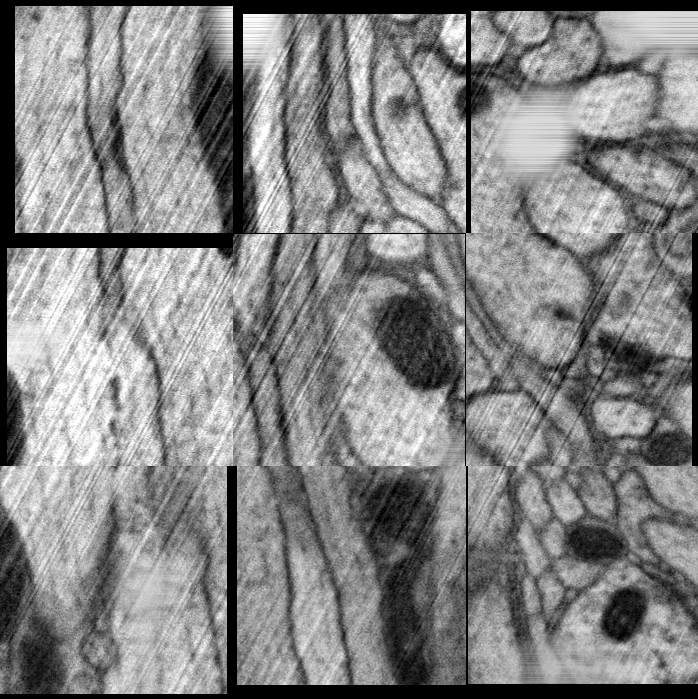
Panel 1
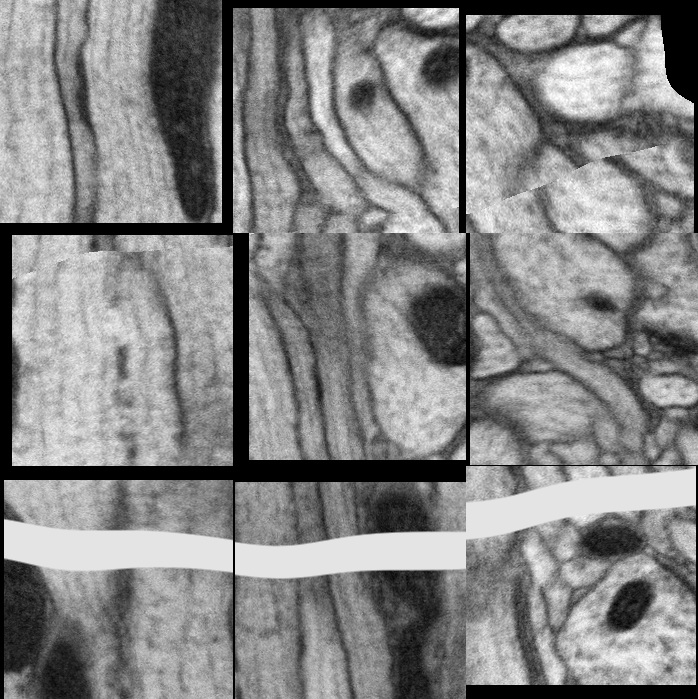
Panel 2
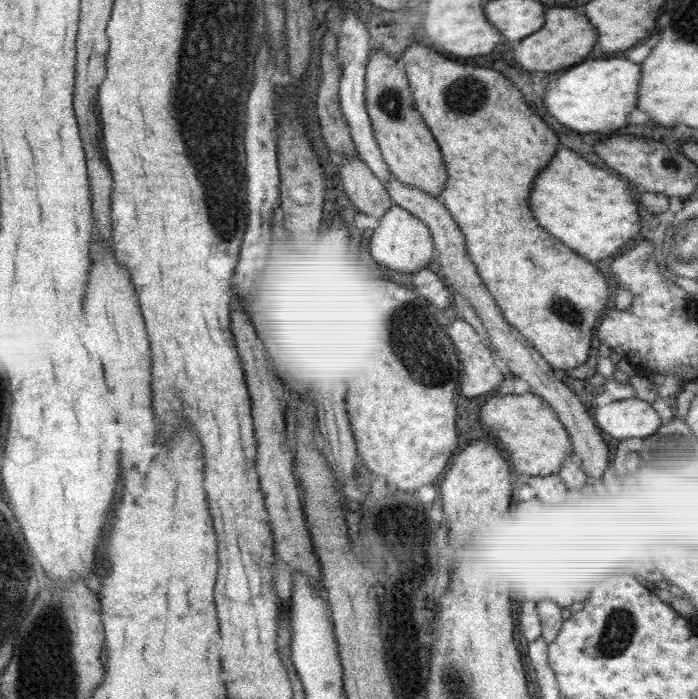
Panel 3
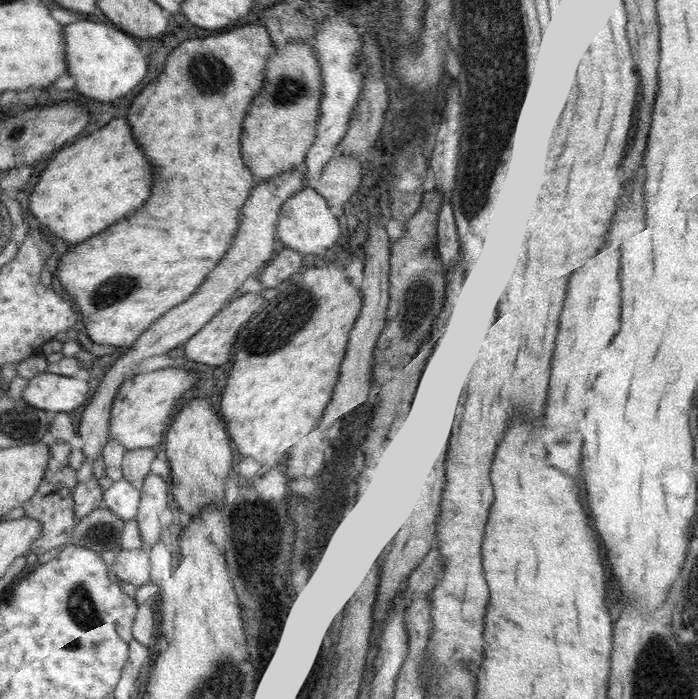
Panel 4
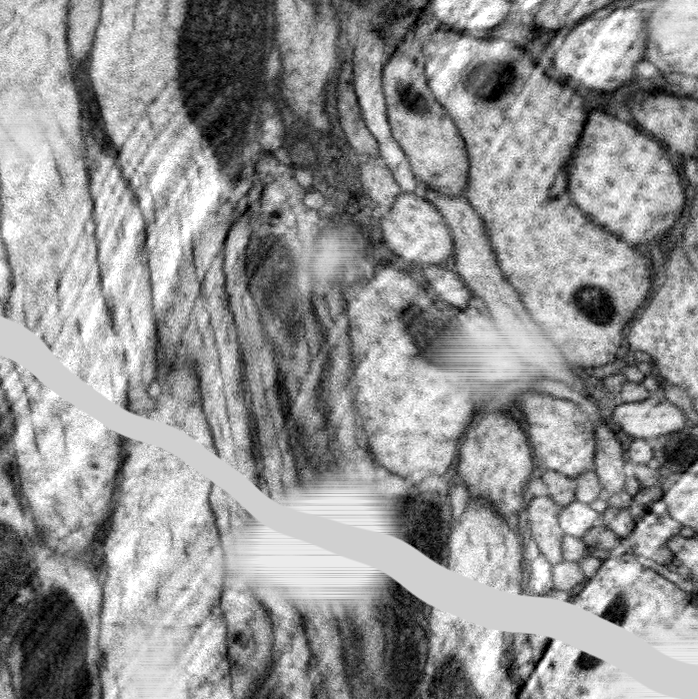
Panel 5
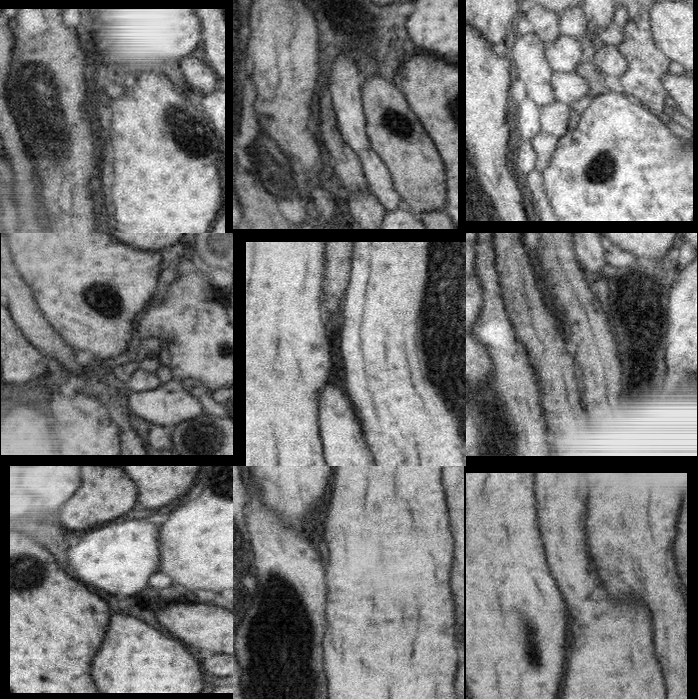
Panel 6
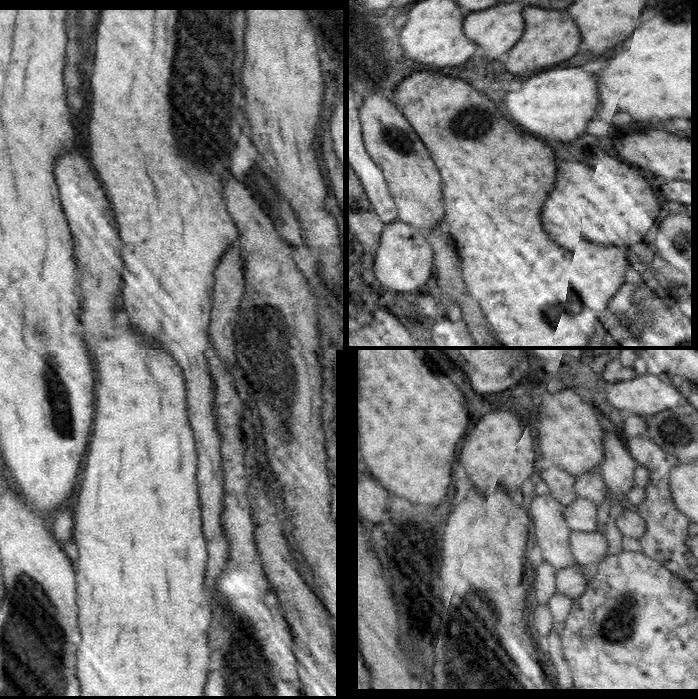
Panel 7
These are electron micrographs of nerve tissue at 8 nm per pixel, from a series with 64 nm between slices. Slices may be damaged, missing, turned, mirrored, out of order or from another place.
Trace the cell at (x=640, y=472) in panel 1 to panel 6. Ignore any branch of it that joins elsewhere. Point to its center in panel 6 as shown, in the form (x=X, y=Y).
(x=680, y=31)

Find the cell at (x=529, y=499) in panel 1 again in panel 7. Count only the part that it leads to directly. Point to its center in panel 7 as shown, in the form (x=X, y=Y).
(x=552, y=535)

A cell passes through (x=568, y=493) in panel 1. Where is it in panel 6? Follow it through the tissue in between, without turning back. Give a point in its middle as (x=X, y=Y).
(x=563, y=54)

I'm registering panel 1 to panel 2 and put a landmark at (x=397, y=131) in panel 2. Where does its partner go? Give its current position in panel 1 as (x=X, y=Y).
(x=428, y=152)

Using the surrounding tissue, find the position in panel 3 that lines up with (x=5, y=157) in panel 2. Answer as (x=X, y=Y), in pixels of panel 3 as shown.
(x=23, y=196)

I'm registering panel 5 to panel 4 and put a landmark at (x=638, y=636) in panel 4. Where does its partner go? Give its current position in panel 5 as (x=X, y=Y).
(x=77, y=598)

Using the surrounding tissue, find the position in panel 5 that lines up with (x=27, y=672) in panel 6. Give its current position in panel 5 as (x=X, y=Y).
(x=503, y=197)

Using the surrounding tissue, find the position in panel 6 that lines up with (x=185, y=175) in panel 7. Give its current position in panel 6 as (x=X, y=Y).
(x=441, y=398)

